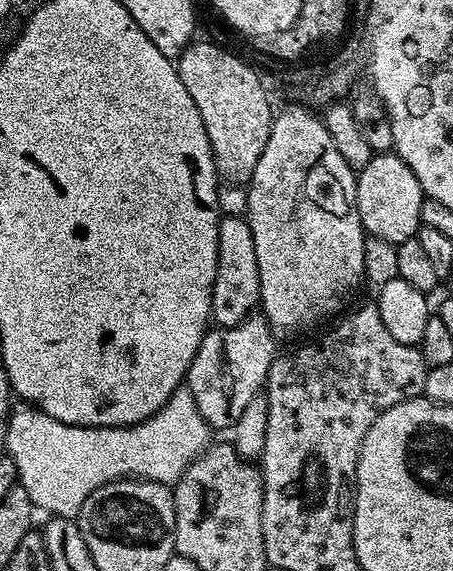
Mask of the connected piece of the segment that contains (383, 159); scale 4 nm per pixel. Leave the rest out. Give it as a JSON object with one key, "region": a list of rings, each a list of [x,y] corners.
{"region":[[[393,151],[375,154],[357,173],[356,206],[360,214],[362,230],[367,237],[383,239],[395,246],[415,239],[422,224],[420,206],[424,199],[416,174]]]}

